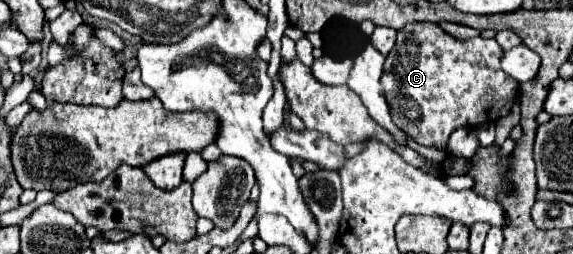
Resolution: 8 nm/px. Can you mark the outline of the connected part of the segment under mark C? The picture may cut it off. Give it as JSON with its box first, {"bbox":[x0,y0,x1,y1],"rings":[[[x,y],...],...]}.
{"bbox":[381,22,519,148],"rings":[[[413,22],[407,24],[407,28],[401,28],[397,32],[397,46],[387,54],[385,70],[381,76],[385,100],[391,110],[393,122],[417,144],[423,146],[435,146],[445,148],[449,134],[459,128],[475,128],[481,122],[495,122],[511,112],[515,92],[519,88],[517,80],[511,80],[501,66],[499,58],[503,54],[503,48],[499,48],[497,40],[485,40],[481,36],[469,38],[469,40],[457,40],[443,32],[439,24],[433,22]]]}

